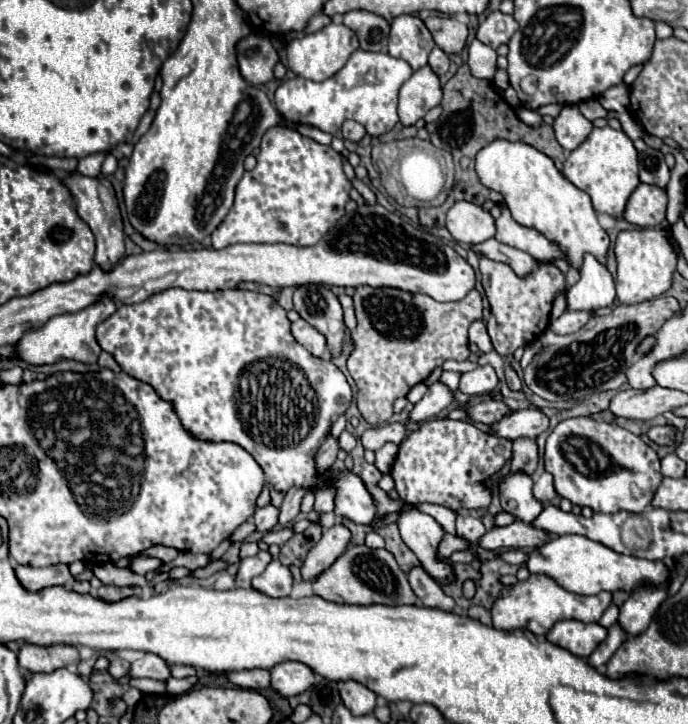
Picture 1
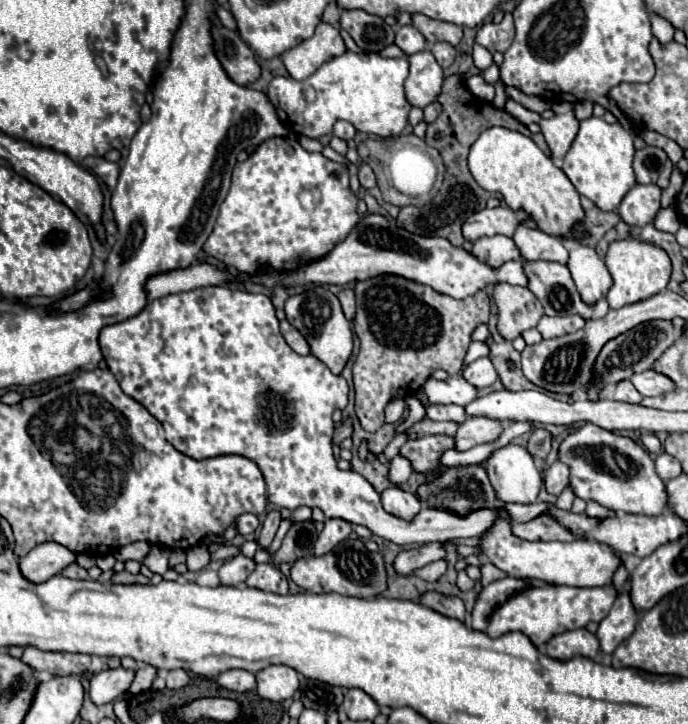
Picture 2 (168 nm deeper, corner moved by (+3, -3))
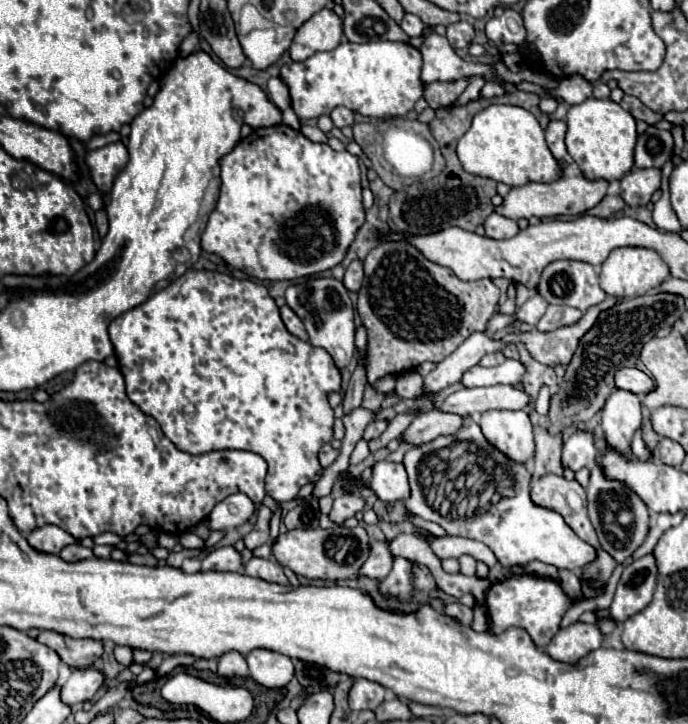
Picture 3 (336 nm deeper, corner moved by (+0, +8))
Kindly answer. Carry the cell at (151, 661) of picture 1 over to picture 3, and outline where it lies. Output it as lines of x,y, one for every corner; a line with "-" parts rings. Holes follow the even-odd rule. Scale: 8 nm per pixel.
93,667
75,669
61,689
61,699
67,705
77,705
81,701
89,701
103,687
105,679
107,679
105,673
97,671

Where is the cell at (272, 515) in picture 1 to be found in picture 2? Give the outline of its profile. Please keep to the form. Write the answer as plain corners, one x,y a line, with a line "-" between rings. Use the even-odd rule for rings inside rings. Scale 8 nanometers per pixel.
240,514
240,516
234,518
234,524
236,524
236,532
242,534
242,536
252,534
260,526
260,522
254,514

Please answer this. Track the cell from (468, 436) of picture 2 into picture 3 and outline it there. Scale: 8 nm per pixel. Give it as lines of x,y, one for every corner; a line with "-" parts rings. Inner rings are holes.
433,409
429,413
421,413
413,419
413,423
405,431
405,441
413,445
429,443
441,435
453,435
457,429
461,429
463,417
457,413
441,413
439,409

